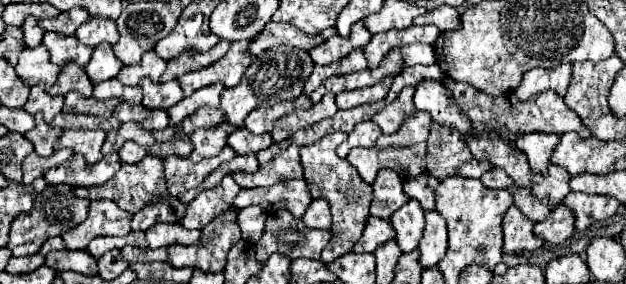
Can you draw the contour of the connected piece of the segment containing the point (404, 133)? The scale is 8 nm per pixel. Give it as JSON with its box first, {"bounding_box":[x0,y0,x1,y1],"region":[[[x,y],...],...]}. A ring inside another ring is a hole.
{"bounding_box":[377,111,433,149],"region":[[[417,111],[415,117],[411,117],[409,121],[405,121],[405,125],[401,125],[401,129],[393,135],[381,135],[377,141],[377,149],[389,149],[389,147],[407,147],[407,145],[417,145],[417,143],[425,143],[429,137],[429,129],[431,129],[433,119],[429,117],[429,113],[421,113]]]}

